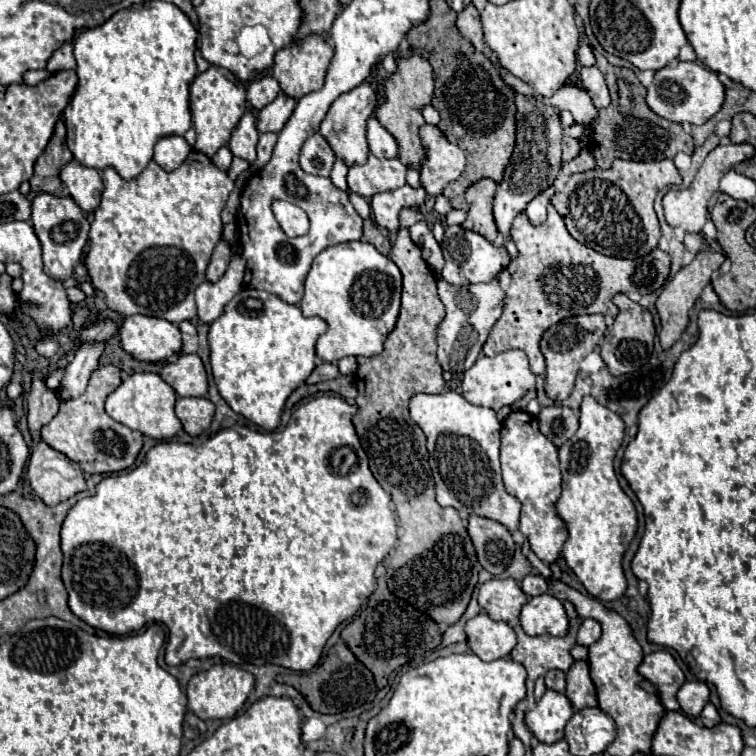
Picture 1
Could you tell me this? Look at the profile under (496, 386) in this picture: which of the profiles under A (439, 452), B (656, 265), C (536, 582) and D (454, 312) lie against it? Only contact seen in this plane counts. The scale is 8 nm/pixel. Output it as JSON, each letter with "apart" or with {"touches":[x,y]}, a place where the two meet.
{"A":{"touches":[475,404]},"B":{"touches":[509,350]},"C":"apart","D":{"touches":[472,365]}}

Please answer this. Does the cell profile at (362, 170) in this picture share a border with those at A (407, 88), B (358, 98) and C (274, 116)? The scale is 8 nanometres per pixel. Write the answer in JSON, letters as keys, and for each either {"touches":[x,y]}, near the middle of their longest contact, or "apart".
{"A":{"touches":[401,162]},"B":{"touches":[360,163]},"C":"apart"}

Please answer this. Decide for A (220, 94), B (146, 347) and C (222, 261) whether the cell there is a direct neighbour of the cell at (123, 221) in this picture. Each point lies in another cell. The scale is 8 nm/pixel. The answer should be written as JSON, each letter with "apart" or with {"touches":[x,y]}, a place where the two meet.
{"A":{"touches":[203,153]},"B":{"touches":[152,315]},"C":{"touches":[211,256]}}

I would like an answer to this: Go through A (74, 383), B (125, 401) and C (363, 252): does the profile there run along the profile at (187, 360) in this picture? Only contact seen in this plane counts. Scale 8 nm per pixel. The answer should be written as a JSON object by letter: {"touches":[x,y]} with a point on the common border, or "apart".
{"A":"apart","B":{"touches":[167,383]},"C":"apart"}

